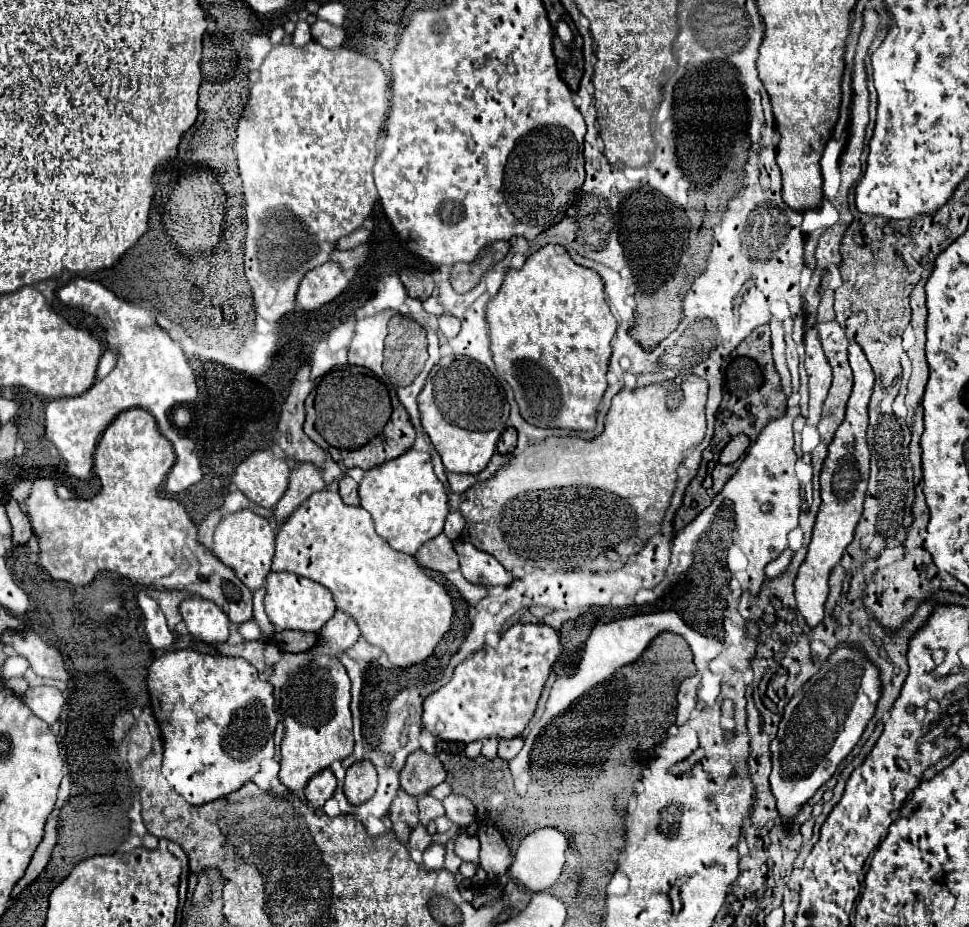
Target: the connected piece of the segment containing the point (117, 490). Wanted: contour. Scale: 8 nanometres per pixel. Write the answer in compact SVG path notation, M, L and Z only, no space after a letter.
M130 409L130 411L120 413L120 415L114 419L114 423L104 431L104 435L102 435L102 439L100 439L100 443L98 443L98 447L96 447L96 453L94 453L94 471L96 471L96 475L98 475L100 481L102 481L102 491L100 491L96 497L86 499L86 501L60 501L60 497L56 497L56 485L52 483L52 479L36 479L36 481L34 481L32 491L30 491L30 497L26 499L26 505L28 505L28 519L30 519L32 529L34 529L34 533L36 533L36 537L38 537L38 541L40 541L40 563L42 563L42 567L44 567L54 579L64 579L64 581L70 581L70 583L74 583L74 585L88 585L88 583L94 579L94 575L96 575L98 571L114 571L114 573L120 573L120 575L132 579L132 583L136 585L136 589L148 589L156 579L168 577L176 567L190 567L192 561L196 559L196 561L200 563L200 567L198 567L198 579L196 579L196 583L186 585L186 589L188 589L190 593L194 593L194 595L200 595L202 599L214 601L218 607L222 607L222 611L228 615L228 619L230 619L234 625L246 623L246 621L252 619L252 591L246 589L244 583L242 583L226 565L222 565L210 551L206 551L206 549L196 541L196 525L192 523L192 519L188 517L188 513L184 511L184 507L182 507L178 501L168 499L168 497L164 495L164 491L162 491L164 479L166 479L170 467L174 465L174 459L176 459L176 455L174 455L172 443L158 431L158 425L156 425L154 417L152 417L148 411L144 411L144 409Z

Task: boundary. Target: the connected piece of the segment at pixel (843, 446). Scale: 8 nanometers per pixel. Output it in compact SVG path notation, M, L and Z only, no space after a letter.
M848 345L848 359L854 371L854 387L848 399L846 419L836 431L832 445L828 447L828 457L824 461L824 469L820 475L822 487L822 505L816 515L816 525L812 533L812 541L808 547L808 555L798 569L796 577L796 601L798 609L804 615L808 627L816 627L824 619L824 603L828 597L828 577L834 565L842 559L846 547L854 539L854 529L862 515L862 503L868 487L868 471L870 471L870 449L866 445L866 427L868 427L868 401L874 385L874 371L864 355L864 351L856 345Z

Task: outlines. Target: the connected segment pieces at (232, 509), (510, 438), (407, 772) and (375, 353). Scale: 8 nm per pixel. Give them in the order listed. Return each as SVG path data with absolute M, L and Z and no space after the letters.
M232 491L232 493L228 493L226 499L224 499L224 505L220 507L220 515L226 517L226 515L236 513L236 511L242 511L242 509L250 509L250 511L252 511L252 507L254 507L252 501L248 501L248 499L244 497L244 493Z
M508 427L508 429L502 433L500 441L498 441L498 453L500 453L500 455L510 455L514 449L516 449L516 429Z
M424 751L410 753L404 769L400 771L402 789L414 797L426 795L432 787L440 785L444 779L446 779L446 771L440 759Z
M382 311L364 317L356 323L356 335L348 349L348 363L380 373L380 349L384 349L384 325L388 325L392 311Z

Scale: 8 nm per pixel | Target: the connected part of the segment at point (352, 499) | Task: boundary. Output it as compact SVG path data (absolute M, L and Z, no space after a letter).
M342 477L338 481L338 485L340 485L340 497L348 505L360 505L360 499L358 499L358 483L352 477Z

